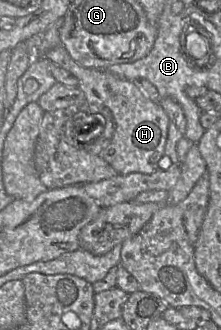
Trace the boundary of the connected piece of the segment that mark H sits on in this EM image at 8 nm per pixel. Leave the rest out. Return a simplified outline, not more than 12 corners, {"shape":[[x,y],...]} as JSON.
{"shape":[[62,45],[44,58],[112,113],[100,156],[117,174],[158,169],[169,119],[132,80],[79,65]]}

